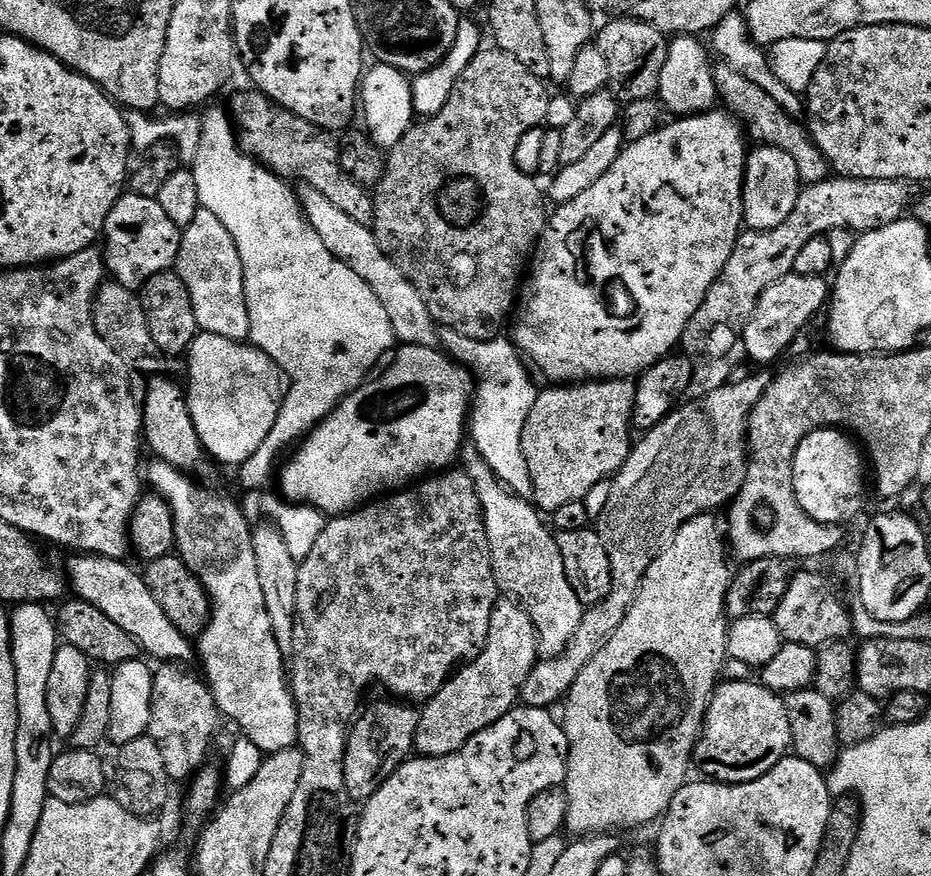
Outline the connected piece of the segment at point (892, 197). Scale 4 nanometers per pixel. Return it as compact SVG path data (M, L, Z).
M837 175L817 184L804 184L798 202L794 202L794 210L790 210L782 226L741 231L730 254L730 262L722 266L722 274L714 286L710 286L702 306L698 306L684 331L682 352L694 361L692 384L687 395L692 398L705 396L737 375L736 367L746 360L744 327L764 291L774 282L793 275L794 261L810 238L828 236L839 228L849 228L852 234L863 234L903 220L912 207L912 188L907 180L850 180L847 176Z

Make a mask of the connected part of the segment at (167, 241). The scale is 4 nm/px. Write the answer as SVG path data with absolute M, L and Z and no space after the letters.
M129 191L110 210L102 233L102 251L106 272L115 283L133 290L144 287L154 274L169 271L180 257L181 228L174 222L155 196L139 196Z

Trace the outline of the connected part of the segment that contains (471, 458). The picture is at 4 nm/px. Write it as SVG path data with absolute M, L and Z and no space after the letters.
M475 446L463 449L462 468L478 490L478 502L482 506L494 562L496 587L530 614L536 627L537 653L545 660L553 660L562 654L562 650L566 650L586 611L585 604L578 602L578 594L574 594L574 586L570 586L570 578L566 578L566 566L562 566L562 554L558 550L553 529L535 503L516 495L497 478Z

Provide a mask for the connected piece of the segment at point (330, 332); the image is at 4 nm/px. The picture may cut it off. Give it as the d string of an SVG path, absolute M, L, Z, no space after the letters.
M211 108L200 124L196 157L190 163L198 186L198 202L203 211L214 214L218 222L230 230L230 238L234 238L234 246L238 246L238 258L242 258L244 271L246 310L250 314L251 343L261 348L290 381L274 430L266 434L266 442L238 468L240 480L246 487L260 488L264 479L277 471L289 449L299 445L351 392L365 384L373 375L372 367L393 351L397 339L390 318L386 318L386 310L382 310L382 302L378 302L378 294L374 294L350 266L326 250L326 242L318 238L314 226L304 217L293 185L288 185L291 183L285 177L276 175L257 157L248 155L238 143L229 113L225 109L223 112L220 108Z

